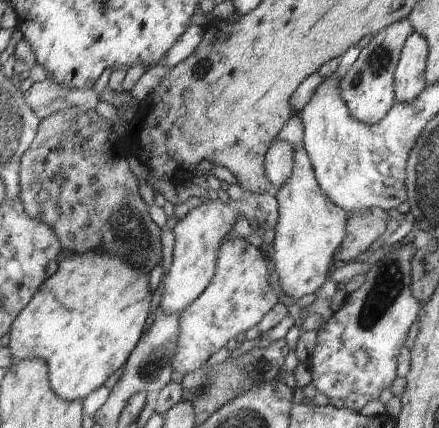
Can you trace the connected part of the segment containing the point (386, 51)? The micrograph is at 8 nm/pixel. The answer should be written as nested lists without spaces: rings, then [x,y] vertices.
[[[408,19],[398,21],[378,35],[372,37],[370,43],[361,50],[360,56],[350,70],[341,79],[340,97],[346,103],[348,113],[364,123],[364,125],[374,126],[378,121],[382,121],[392,109],[395,103],[394,73],[400,60],[402,47],[406,39],[412,35],[414,29],[411,27]]]

